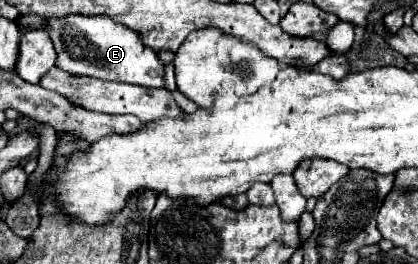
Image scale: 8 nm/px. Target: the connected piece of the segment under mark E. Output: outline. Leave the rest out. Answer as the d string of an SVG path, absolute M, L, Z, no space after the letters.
M19 16L17 24L31 30L49 26L49 38L57 50L57 66L69 74L127 82L145 88L165 88L165 64L159 60L157 52L143 44L139 32L113 22L109 16L61 16L57 20L41 20L41 16Z

